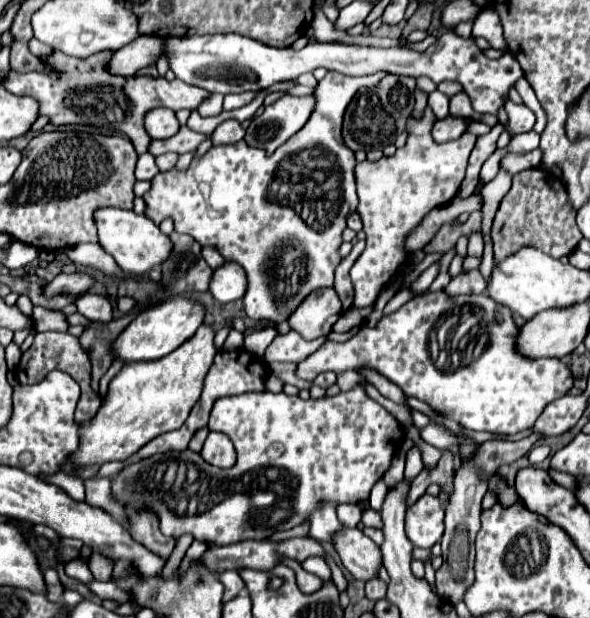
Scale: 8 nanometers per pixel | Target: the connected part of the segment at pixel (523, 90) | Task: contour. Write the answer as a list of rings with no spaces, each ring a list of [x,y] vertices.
[[[521,78],[521,80],[519,80],[515,86],[517,86],[517,92],[519,92],[519,96],[521,96],[523,104],[535,112],[535,116],[537,116],[537,122],[535,122],[533,130],[535,130],[537,134],[541,134],[541,132],[543,132],[543,128],[545,128],[547,116],[545,116],[545,110],[541,108],[541,104],[537,102],[537,96],[535,96],[535,92],[533,92],[531,84],[529,84],[525,78]]]

